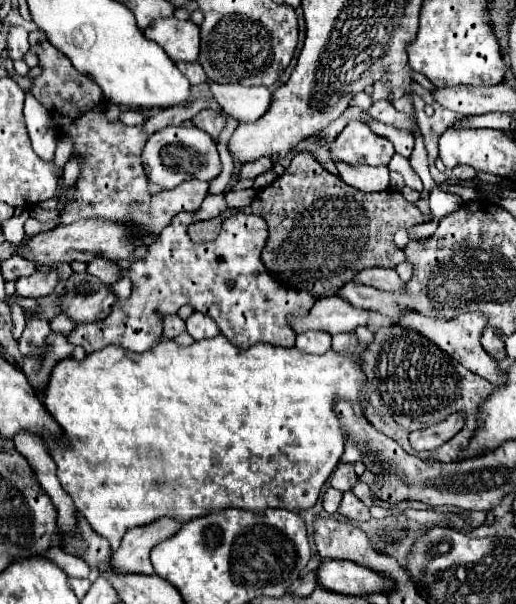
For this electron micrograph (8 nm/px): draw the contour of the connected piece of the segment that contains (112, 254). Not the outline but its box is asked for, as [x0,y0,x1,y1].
[18,179,210,265]

